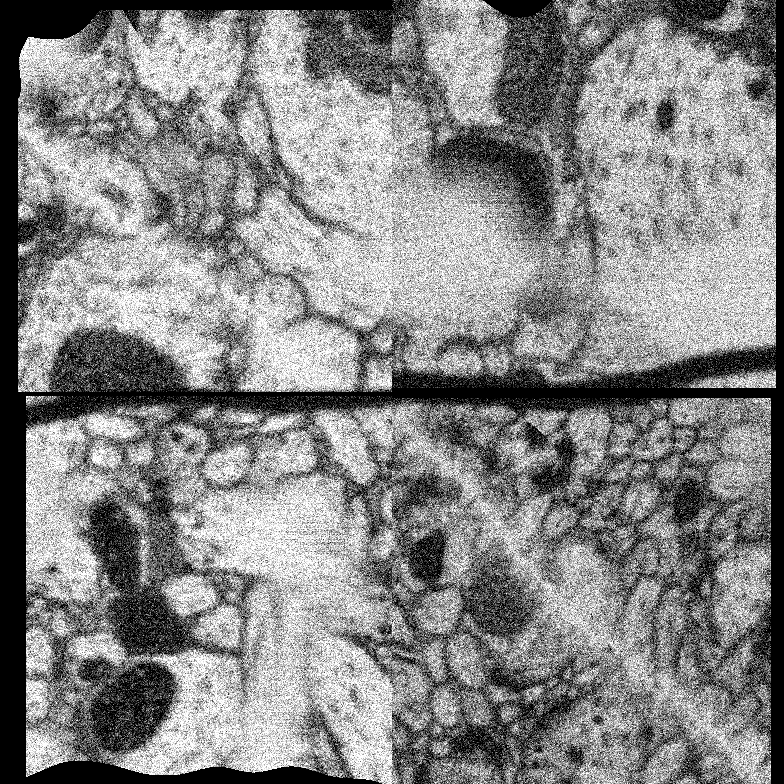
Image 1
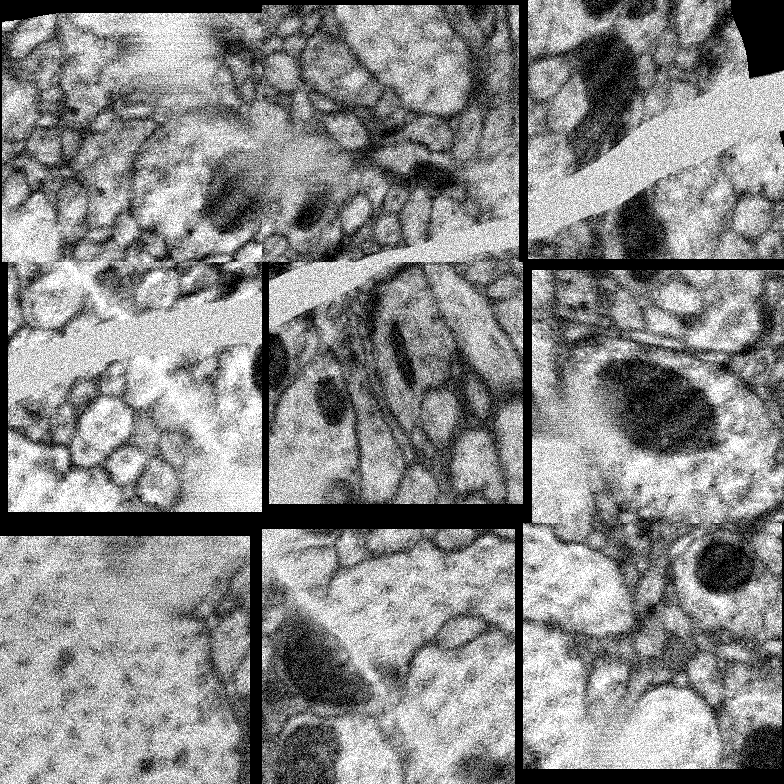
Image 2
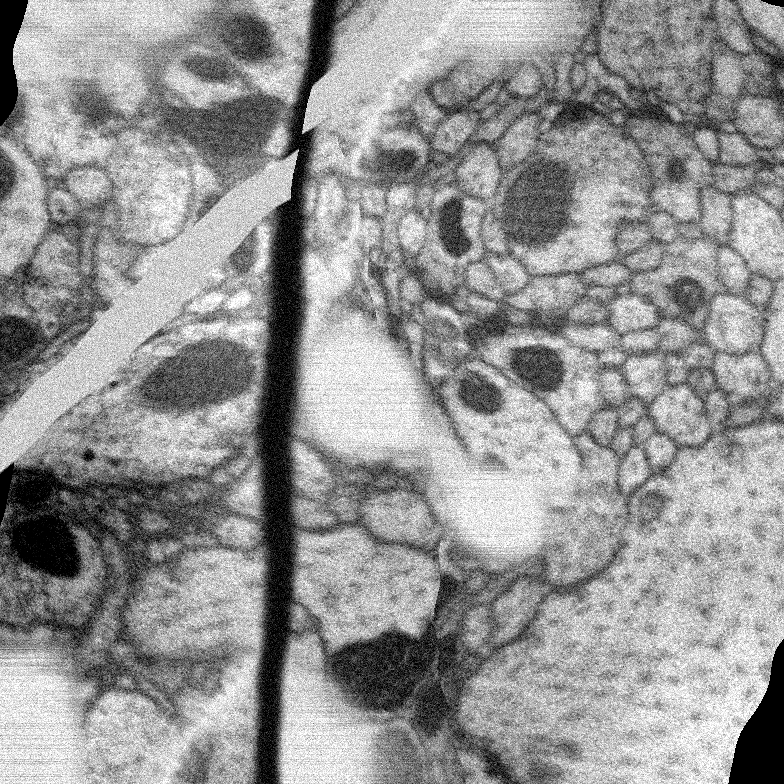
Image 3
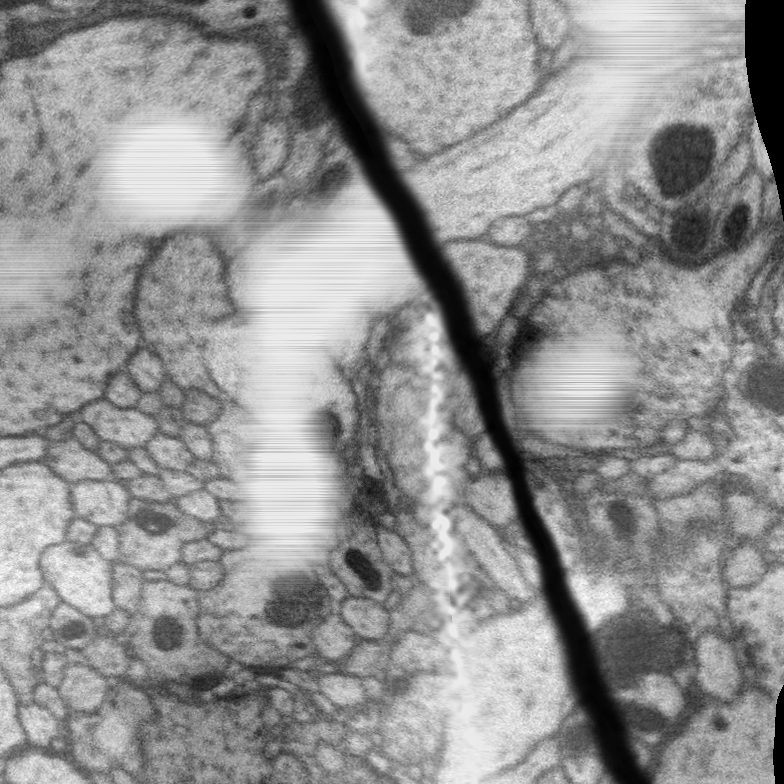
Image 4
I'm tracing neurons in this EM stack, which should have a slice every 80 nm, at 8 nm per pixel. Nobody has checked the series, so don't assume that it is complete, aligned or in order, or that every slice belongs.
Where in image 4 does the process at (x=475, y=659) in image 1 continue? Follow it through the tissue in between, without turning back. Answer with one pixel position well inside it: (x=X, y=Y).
(x=332, y=639)

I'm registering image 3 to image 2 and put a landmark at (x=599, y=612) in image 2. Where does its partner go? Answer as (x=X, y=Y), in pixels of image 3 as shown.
(x=205, y=613)

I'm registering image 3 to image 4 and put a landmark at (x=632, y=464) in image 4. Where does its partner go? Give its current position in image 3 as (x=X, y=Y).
(x=212, y=309)

